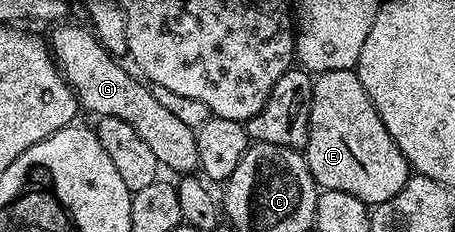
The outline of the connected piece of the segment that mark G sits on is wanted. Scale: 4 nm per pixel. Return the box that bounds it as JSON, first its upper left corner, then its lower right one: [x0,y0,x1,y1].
[49,25,199,175]

